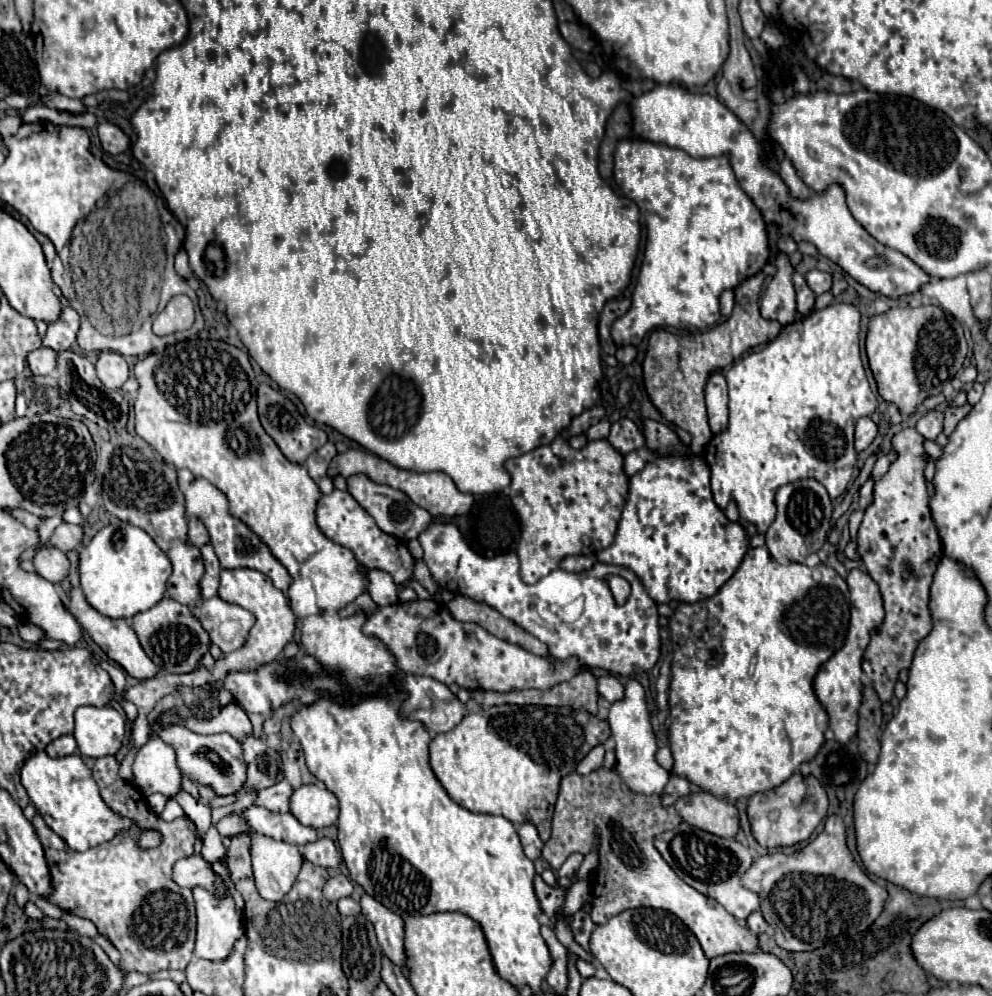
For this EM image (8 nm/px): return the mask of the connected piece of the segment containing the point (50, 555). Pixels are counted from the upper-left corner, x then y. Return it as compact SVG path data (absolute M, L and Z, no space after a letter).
M41 548L33 558L37 574L41 574L45 580L61 584L69 574L69 560L65 552L55 548Z

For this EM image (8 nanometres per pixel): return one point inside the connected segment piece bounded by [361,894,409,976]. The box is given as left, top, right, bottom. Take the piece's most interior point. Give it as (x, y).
(390, 928)

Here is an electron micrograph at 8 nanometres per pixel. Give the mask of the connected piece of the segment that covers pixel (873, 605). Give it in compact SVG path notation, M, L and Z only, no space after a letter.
M851 570L847 576L847 584L851 588L851 624L845 646L819 668L813 682L815 694L829 714L829 728L835 732L835 740L839 740L841 744L847 744L857 734L857 720L863 698L863 682L861 682L863 676L861 664L865 660L863 654L871 642L873 632L877 632L885 620L879 586L871 580L871 576L865 570Z

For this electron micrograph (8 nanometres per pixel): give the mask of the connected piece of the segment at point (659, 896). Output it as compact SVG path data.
M597 768L587 776L573 772L561 782L553 816L553 834L543 848L543 858L553 870L559 870L569 854L591 852L595 830L599 830L601 858L591 880L591 918L595 924L605 924L611 916L629 908L661 908L683 920L683 924L697 936L709 960L729 952L761 950L759 938L747 926L741 926L721 904L685 884L655 850L653 836L675 829L681 822L682 818L673 806L665 808L659 796L639 796L631 792L623 780L619 780L615 770Z

